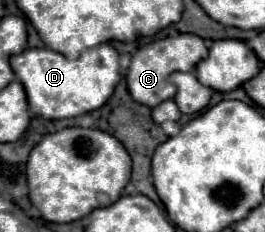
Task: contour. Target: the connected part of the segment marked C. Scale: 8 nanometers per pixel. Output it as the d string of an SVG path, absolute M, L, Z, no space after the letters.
M186 33L176 35L176 37L158 39L150 45L140 47L134 53L128 73L126 73L126 83L128 83L128 91L130 91L132 99L146 107L156 107L158 103L172 99L176 95L176 87L170 81L170 75L174 71L194 71L198 61L206 59L206 55L208 55L208 49L206 49L204 41L198 35L186 35Z

